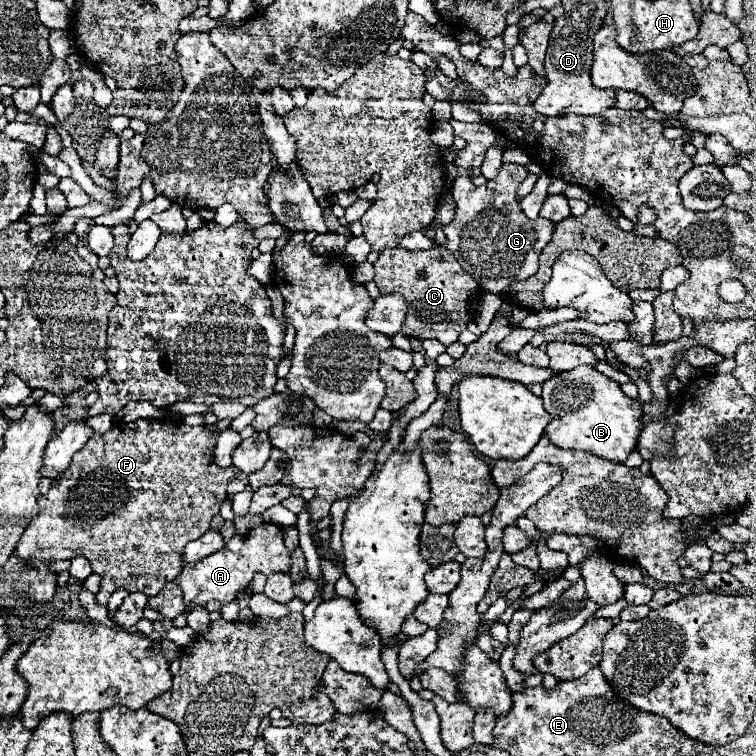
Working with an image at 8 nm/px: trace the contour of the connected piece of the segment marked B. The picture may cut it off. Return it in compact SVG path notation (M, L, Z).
M577 366L553 374L543 382L543 404L551 414L551 424L547 426L545 436L559 448L583 450L619 464L623 464L637 448L643 418L641 402L629 398L615 380L593 366Z

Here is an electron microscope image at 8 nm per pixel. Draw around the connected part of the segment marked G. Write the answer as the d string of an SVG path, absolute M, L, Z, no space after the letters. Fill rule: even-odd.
M505 163L497 180L475 186L471 182L471 168L459 168L459 176L451 188L457 202L457 214L455 220L445 226L447 248L459 260L461 268L471 274L483 290L493 294L505 292L515 280L527 280L539 268L539 254L553 234L555 224L551 220L529 220L515 200L515 192L525 176L525 166Z

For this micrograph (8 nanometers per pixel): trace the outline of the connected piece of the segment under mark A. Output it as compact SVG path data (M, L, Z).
M263 522L247 534L245 544L239 552L231 552L229 548L223 548L203 560L199 560L191 568L183 568L183 572L177 576L175 582L183 588L183 596L185 596L187 606L191 606L191 604L203 606L211 600L227 604L227 602L235 600L237 594L251 584L251 580L257 572L261 572L265 576L275 574L275 572L287 574L289 566L291 566L291 556L283 544L283 528Z

